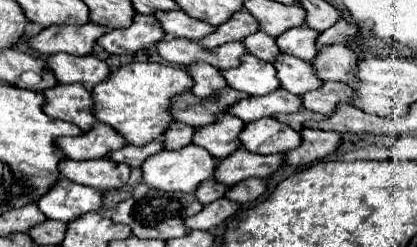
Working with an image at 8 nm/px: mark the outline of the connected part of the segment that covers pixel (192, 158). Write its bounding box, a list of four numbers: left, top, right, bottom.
[142,144,216,192]

